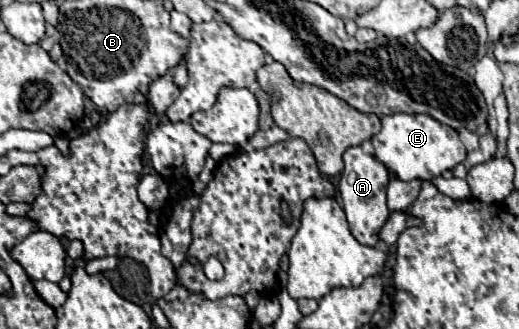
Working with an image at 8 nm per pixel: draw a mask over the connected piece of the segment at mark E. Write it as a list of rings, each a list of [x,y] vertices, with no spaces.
[[[383,115],[381,131],[371,137],[371,143],[375,149],[375,159],[381,161],[401,181],[437,177],[443,171],[453,169],[457,163],[465,161],[467,155],[467,149],[461,143],[457,131],[435,121],[431,115]]]

